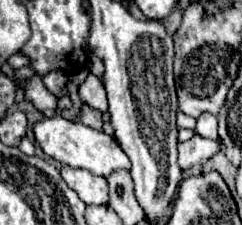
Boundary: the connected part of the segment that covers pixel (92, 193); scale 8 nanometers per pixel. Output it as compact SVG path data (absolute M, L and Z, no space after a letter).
M64 166L60 172L64 182L84 204L108 204L108 182L102 176L94 176L86 170L74 170L70 166Z

